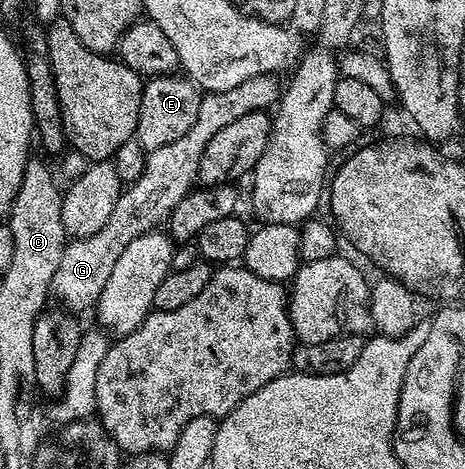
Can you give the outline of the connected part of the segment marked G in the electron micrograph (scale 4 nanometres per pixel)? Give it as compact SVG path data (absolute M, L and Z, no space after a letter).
M267 75L248 79L238 87L233 87L232 90L219 93L207 92L200 103L196 123L192 123L192 127L188 127L187 133L180 135L180 139L174 140L173 143L167 143L164 147L156 147L145 154L145 165L141 175L123 188L108 223L104 223L104 227L100 227L100 231L96 231L96 235L80 237L67 244L64 255L60 258L60 267L56 267L56 275L50 284L53 296L59 297L63 301L59 302L67 310L79 311L78 309L86 309L89 305L90 308L97 306L100 295L104 291L104 283L108 283L108 275L112 275L112 267L116 267L116 259L120 259L124 247L128 247L128 243L132 243L132 239L157 230L161 226L158 224L161 221L163 224L169 218L172 207L176 207L176 203L180 203L180 199L184 199L184 195L195 188L201 156L204 155L204 149L216 131L223 130L228 123L235 122L236 119L242 115L248 115L249 112L269 110L277 102L280 96L280 85L274 81L277 80L273 76Z

